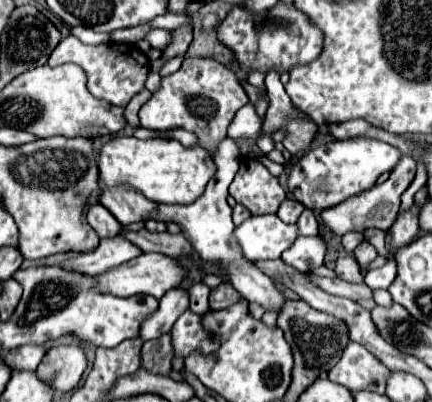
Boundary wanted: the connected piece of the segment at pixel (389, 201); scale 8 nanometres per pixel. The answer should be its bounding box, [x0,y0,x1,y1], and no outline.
[321,156,415,236]

